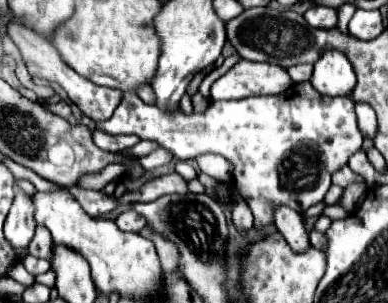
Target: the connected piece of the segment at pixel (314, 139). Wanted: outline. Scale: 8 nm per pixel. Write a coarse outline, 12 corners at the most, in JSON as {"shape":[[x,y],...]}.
{"shape":[[297,83],[163,113],[125,91],[97,131],[219,153],[255,227],[323,201],[361,149],[351,97]]}

